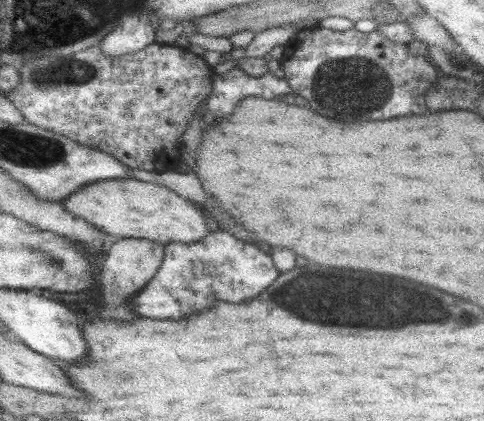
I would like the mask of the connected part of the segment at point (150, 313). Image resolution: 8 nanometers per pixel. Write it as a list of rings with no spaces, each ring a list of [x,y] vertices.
[[[219,230],[194,243],[170,242],[166,257],[153,280],[132,301],[132,309],[141,317],[185,318],[210,309],[217,301],[243,302],[257,298],[279,278],[273,256],[253,244],[237,240],[231,232]]]

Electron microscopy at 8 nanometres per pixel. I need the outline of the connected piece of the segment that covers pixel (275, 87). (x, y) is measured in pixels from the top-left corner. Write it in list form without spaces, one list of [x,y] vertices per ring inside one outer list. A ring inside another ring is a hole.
[[[239,66],[217,75],[214,86],[214,93],[208,98],[205,108],[219,118],[229,116],[235,106],[247,96],[263,96],[267,100],[273,100],[281,94],[294,94],[285,78],[277,78],[270,73],[253,77]]]

